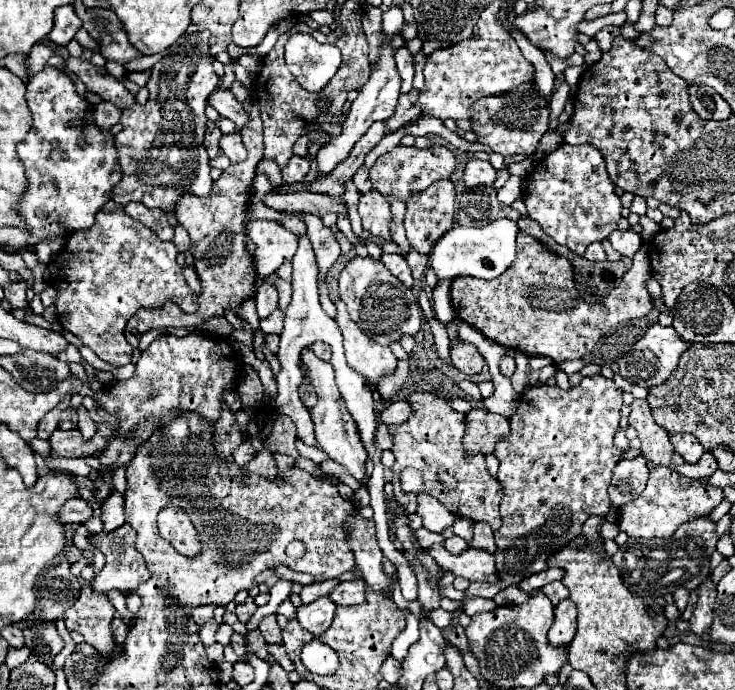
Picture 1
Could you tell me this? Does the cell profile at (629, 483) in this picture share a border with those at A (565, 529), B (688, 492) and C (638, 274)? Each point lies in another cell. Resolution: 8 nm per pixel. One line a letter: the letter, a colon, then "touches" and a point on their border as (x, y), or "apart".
A: touches (609, 483)
B: touches (640, 492)
C: apart

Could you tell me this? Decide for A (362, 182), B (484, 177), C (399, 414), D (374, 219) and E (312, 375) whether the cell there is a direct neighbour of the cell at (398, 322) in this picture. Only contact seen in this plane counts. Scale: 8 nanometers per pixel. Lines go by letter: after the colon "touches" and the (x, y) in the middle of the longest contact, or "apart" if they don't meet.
A: apart
B: apart
C: apart
D: apart
E: apart

